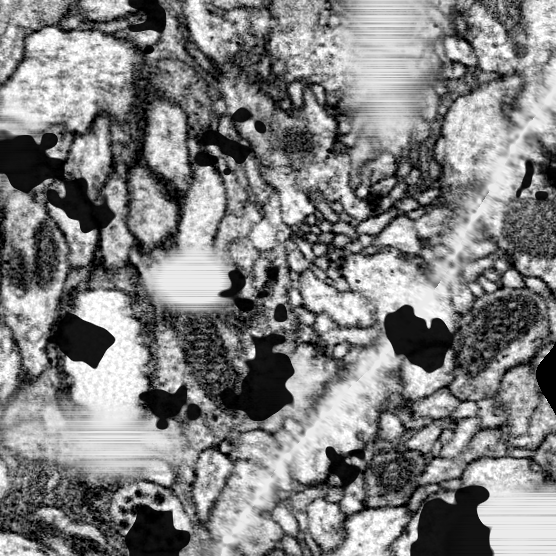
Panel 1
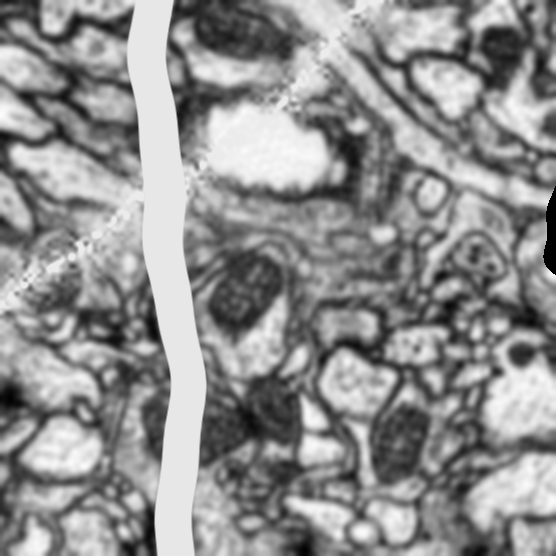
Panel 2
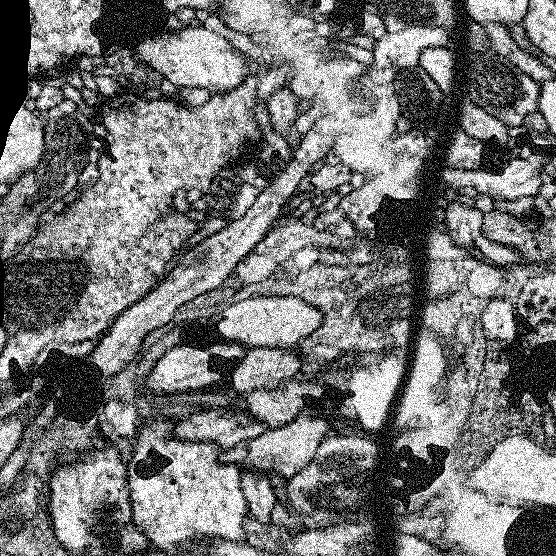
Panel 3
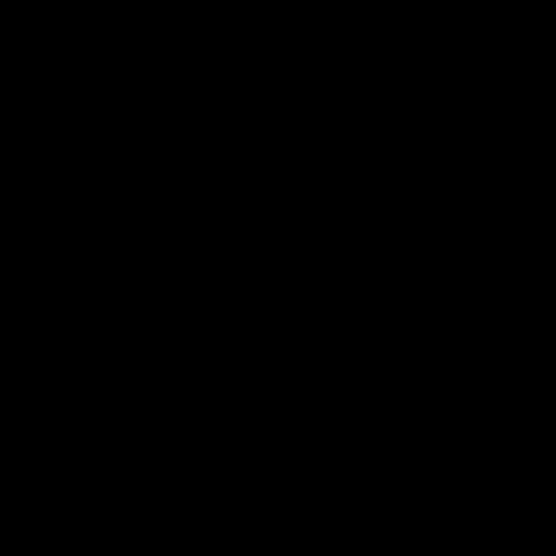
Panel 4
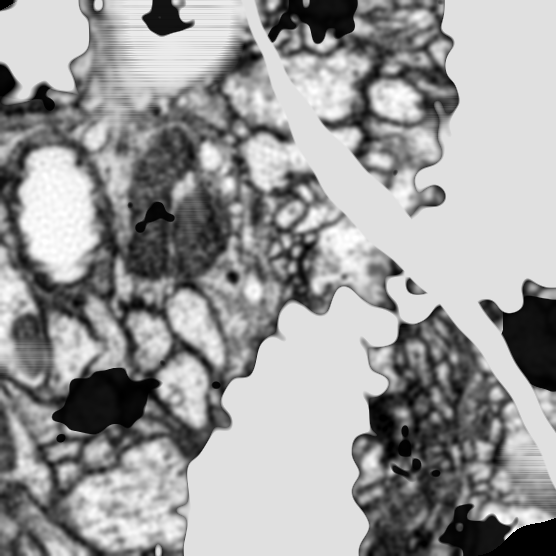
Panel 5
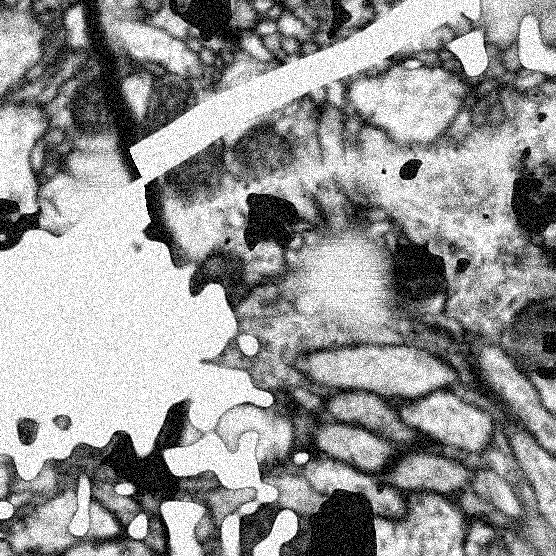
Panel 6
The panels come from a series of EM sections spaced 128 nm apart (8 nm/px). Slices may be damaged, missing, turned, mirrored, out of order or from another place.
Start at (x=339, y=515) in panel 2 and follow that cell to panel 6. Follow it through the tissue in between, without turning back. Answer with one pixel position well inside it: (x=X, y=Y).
(x=141, y=42)

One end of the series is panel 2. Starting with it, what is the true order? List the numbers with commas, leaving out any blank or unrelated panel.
2, 6, 3, 1, 5

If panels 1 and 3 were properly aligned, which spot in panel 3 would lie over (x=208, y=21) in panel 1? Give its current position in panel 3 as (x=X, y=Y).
(x=96, y=327)

